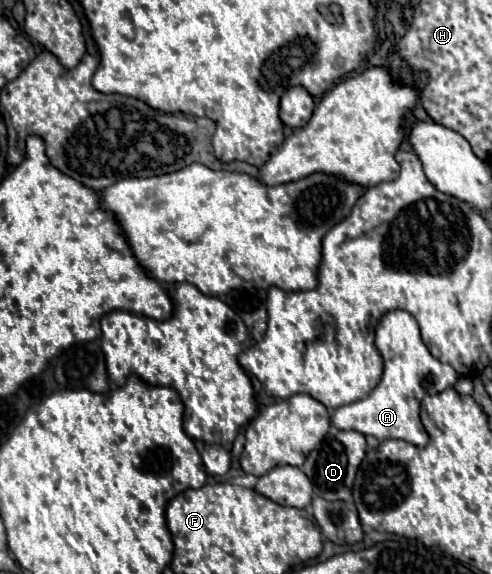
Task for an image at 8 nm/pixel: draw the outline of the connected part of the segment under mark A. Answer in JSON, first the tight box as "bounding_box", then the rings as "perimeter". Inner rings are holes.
{"bounding_box":[330,310,458,446],"perimeter":[[[406,310],[386,312],[380,318],[374,336],[376,336],[376,348],[384,358],[384,374],[378,386],[366,398],[336,408],[330,420],[338,430],[356,430],[360,434],[372,434],[378,440],[400,438],[414,446],[426,446],[428,434],[418,416],[420,398],[422,394],[428,392],[424,388],[428,388],[426,384],[430,382],[434,384],[442,382],[442,386],[454,386],[458,374],[450,364],[442,364],[430,354],[430,350],[420,338],[420,330],[414,316]],[[440,370],[444,370],[444,376],[436,376]]]}

